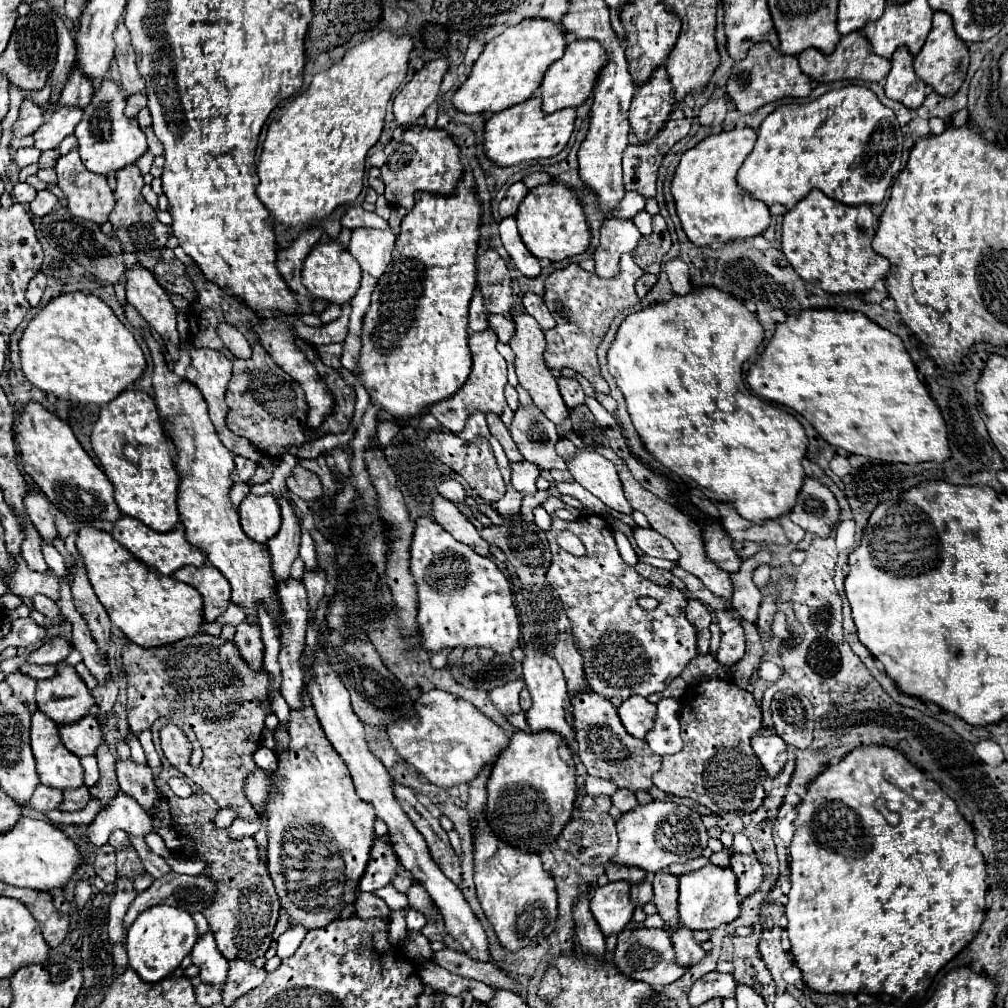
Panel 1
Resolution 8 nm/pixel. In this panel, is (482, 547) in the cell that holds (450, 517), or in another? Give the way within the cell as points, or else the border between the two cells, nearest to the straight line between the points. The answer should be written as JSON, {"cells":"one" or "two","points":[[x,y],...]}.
{"cells":"one","points":[[465,532]]}

